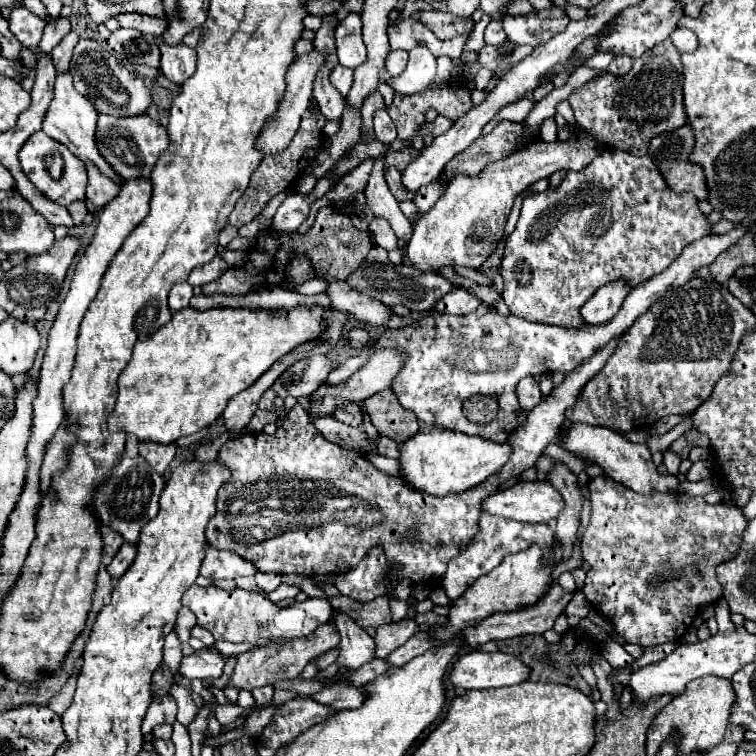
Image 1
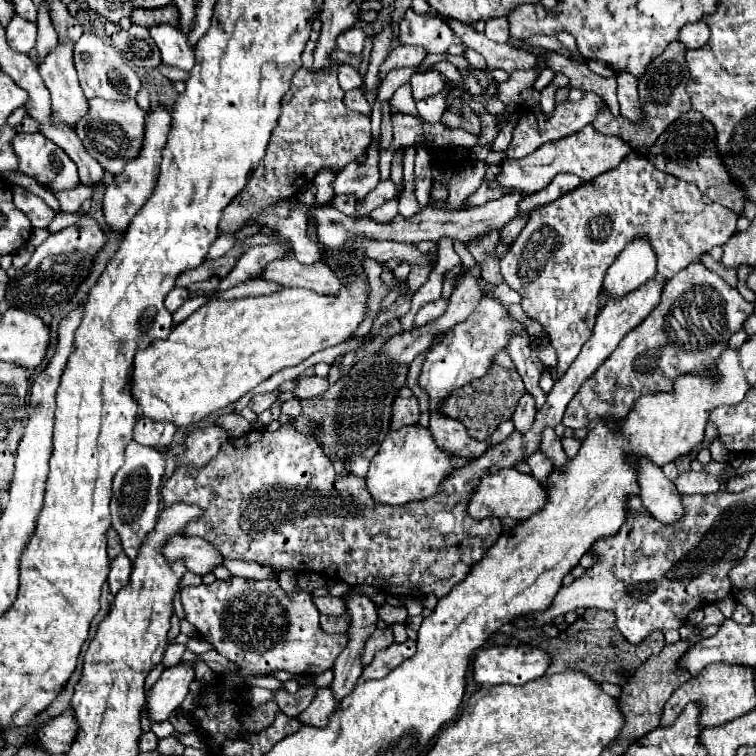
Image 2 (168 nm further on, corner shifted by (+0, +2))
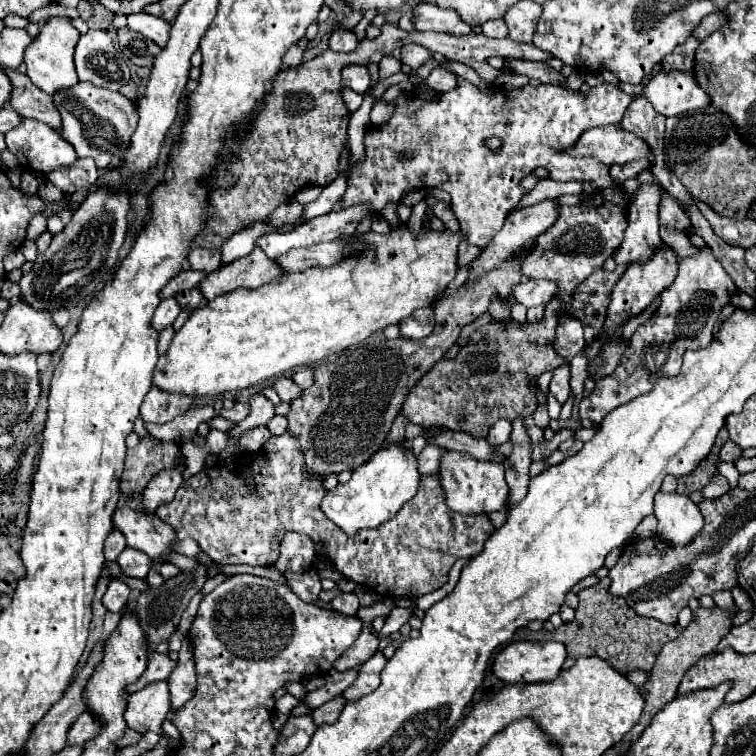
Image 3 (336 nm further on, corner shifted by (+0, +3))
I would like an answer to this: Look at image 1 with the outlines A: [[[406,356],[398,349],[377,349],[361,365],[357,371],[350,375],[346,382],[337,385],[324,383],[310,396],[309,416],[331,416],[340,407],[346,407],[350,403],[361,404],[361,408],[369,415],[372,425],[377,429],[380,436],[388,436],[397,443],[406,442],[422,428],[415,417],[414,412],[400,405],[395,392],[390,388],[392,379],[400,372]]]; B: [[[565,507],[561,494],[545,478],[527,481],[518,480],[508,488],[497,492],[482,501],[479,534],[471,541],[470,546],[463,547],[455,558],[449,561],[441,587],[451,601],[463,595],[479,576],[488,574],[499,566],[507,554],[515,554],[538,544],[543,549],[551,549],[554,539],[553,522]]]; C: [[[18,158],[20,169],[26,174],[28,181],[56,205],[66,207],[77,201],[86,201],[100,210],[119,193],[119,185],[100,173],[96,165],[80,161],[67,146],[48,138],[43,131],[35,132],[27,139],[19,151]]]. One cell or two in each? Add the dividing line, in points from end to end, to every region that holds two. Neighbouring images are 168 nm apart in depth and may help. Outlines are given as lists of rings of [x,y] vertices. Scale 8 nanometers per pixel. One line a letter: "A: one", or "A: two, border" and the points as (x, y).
A: two, border (389, 387), (374, 393), (361, 404)
B: two, border (482, 511), (518, 521), (550, 524)
C: two, border (85, 163), (87, 183), (84, 195), (86, 200)

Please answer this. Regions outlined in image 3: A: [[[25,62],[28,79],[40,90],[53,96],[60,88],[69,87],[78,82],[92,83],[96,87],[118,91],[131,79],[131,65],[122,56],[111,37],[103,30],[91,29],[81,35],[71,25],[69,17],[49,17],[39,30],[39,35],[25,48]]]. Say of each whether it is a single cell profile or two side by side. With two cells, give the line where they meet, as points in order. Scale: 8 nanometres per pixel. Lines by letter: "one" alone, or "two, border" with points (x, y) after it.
A: two, border (80, 34), (73, 52), (73, 62), (78, 81)

